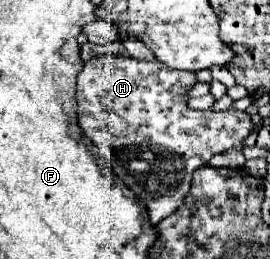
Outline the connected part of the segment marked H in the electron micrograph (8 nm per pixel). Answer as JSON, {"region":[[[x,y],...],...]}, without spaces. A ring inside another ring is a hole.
{"region":[[[97,56],[83,64],[77,76],[77,120],[83,134],[99,148],[103,164],[111,166],[117,178],[129,186],[139,200],[147,204],[149,222],[155,226],[173,214],[185,200],[193,172],[207,164],[211,156],[229,148],[239,148],[241,140],[253,130],[253,122],[241,110],[229,108],[225,112],[191,110],[179,96],[195,84],[193,72],[179,72],[165,64],[135,60],[131,56]]]}

